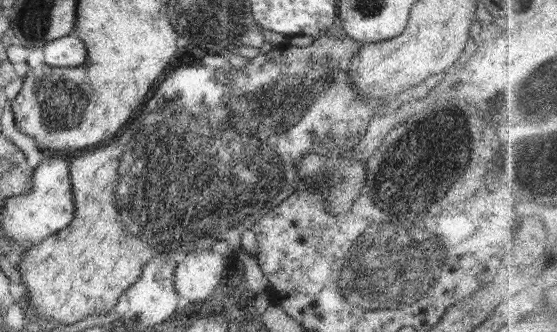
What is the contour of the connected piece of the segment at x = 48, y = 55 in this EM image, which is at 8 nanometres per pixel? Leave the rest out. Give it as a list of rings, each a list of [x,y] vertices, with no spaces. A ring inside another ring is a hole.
[[[69,35],[40,44],[45,55],[45,64],[50,67],[80,67],[87,61],[87,46],[81,38]]]

